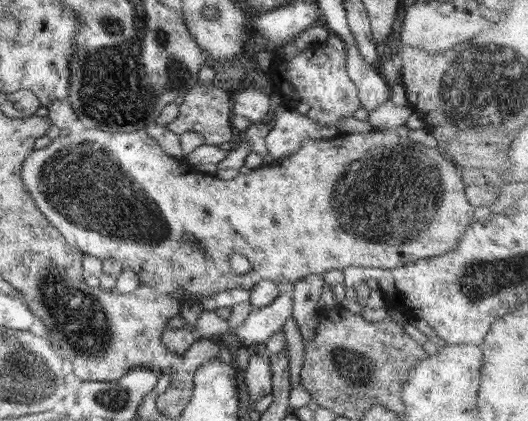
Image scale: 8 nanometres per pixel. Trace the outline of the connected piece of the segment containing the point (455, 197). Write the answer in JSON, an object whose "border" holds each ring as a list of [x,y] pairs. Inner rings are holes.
{"border":[[[85,129],[80,133],[71,133],[70,131],[63,132],[62,135],[55,138],[48,146],[33,150],[33,152],[29,153],[25,161],[23,161],[23,166],[21,166],[21,179],[23,179],[23,183],[25,183],[25,187],[27,191],[31,193],[31,197],[33,197],[33,201],[35,201],[35,205],[41,210],[41,213],[45,215],[45,217],[49,220],[51,225],[54,225],[58,230],[59,233],[66,239],[68,245],[71,245],[74,249],[77,249],[79,252],[85,253],[87,255],[93,256],[98,258],[99,260],[107,260],[107,259],[115,259],[119,260],[121,263],[124,263],[125,268],[131,268],[133,272],[137,272],[139,276],[139,283],[147,284],[157,292],[161,292],[163,294],[173,294],[173,293],[181,293],[183,296],[183,302],[189,301],[190,303],[199,303],[199,298],[201,296],[209,296],[211,294],[215,294],[217,292],[221,292],[221,290],[225,290],[225,288],[243,288],[246,290],[252,290],[255,287],[256,283],[259,281],[269,280],[272,282],[277,282],[278,284],[281,282],[292,282],[295,283],[303,278],[309,276],[323,276],[326,272],[331,270],[343,270],[347,267],[363,267],[363,268],[376,268],[376,269],[396,269],[412,262],[418,260],[425,260],[432,257],[437,257],[441,255],[445,255],[448,251],[451,251],[457,247],[459,240],[461,239],[462,235],[466,232],[468,227],[471,227],[471,222],[474,220],[473,212],[475,211],[476,207],[473,207],[467,199],[466,196],[466,185],[463,181],[461,173],[459,173],[460,168],[456,166],[453,161],[445,155],[439,148],[431,148],[425,146],[421,143],[417,143],[409,136],[403,137],[395,131],[391,130],[371,130],[368,132],[357,132],[357,133],[342,133],[334,138],[324,140],[324,139],[311,139],[307,140],[307,142],[303,142],[301,146],[299,146],[299,150],[293,153],[293,156],[289,156],[285,158],[281,162],[273,161],[271,164],[263,167],[257,167],[256,169],[252,169],[251,173],[239,174],[237,178],[231,180],[223,180],[217,178],[216,175],[212,174],[205,174],[201,171],[198,171],[194,168],[193,165],[187,164],[183,159],[177,159],[168,155],[166,152],[161,149],[159,146],[158,141],[154,138],[151,138],[146,132],[146,130],[139,130],[135,132],[115,132],[111,133],[102,129]],[[233,253],[239,253],[241,256],[245,257],[249,260],[249,263],[252,265],[251,271],[248,273],[241,273],[237,274],[231,265],[229,265],[229,255]]]}

